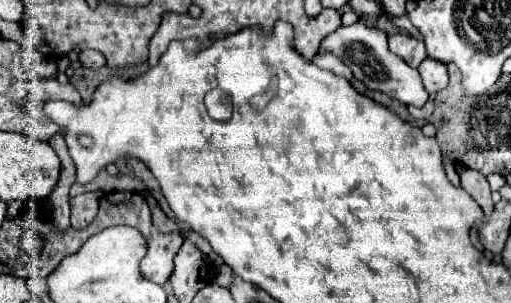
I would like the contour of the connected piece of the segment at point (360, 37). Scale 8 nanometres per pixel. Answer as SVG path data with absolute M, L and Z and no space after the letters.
M360 22L352 26L340 26L336 32L326 36L326 40L322 42L320 54L324 52L332 52L334 56L338 56L352 70L354 78L364 82L370 90L382 90L390 98L396 98L404 104L412 104L416 108L422 108L428 100L428 92L422 86L418 70L410 68L400 56L390 52L388 36L378 28L370 28Z

